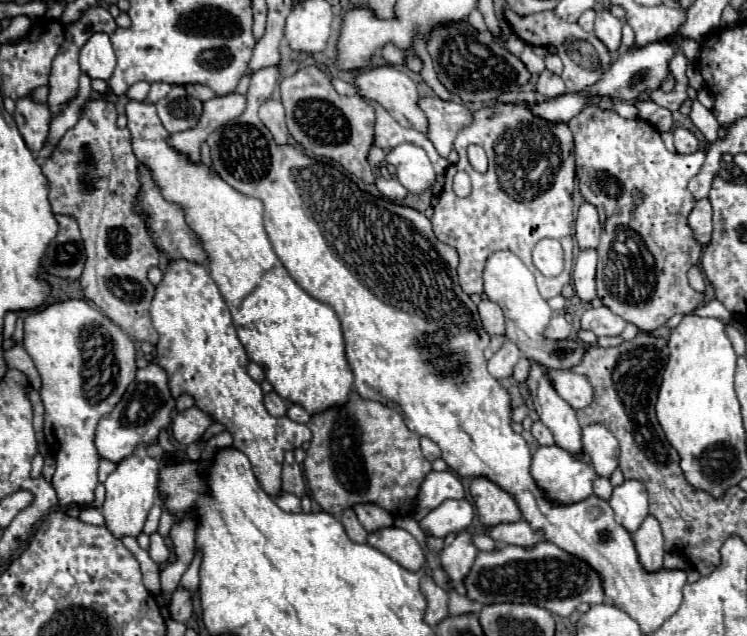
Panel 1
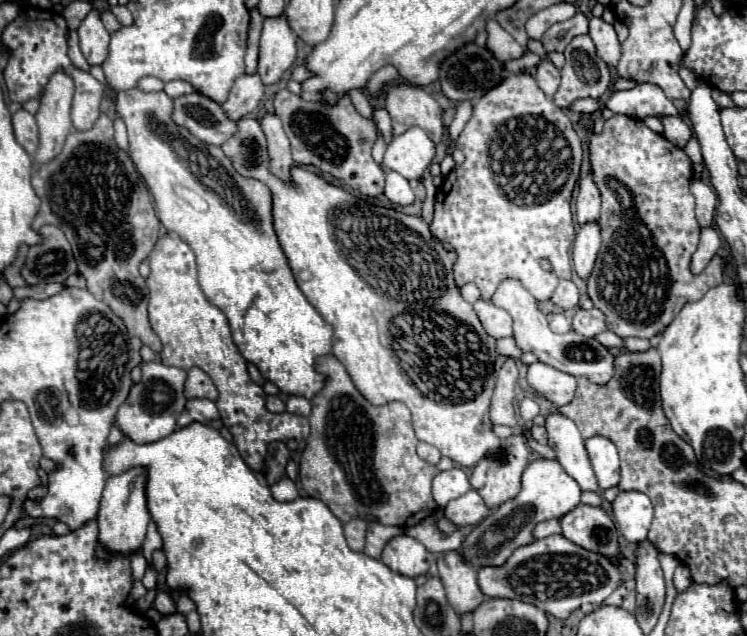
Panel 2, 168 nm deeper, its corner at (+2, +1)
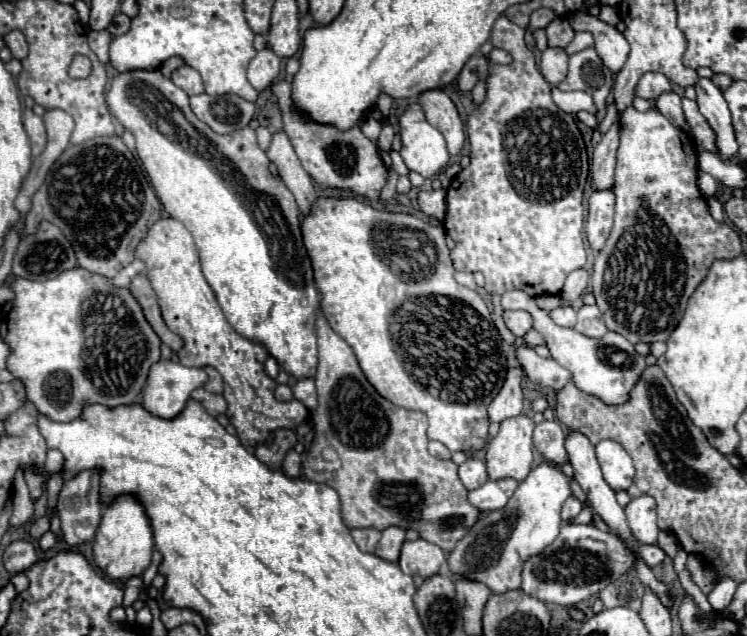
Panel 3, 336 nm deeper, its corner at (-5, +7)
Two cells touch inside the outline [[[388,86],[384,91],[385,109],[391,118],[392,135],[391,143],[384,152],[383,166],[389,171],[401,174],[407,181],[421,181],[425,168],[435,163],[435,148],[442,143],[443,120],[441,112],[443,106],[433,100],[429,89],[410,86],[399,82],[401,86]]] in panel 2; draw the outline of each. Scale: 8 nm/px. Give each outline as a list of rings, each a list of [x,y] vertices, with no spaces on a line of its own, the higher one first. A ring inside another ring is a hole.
[[[399,82],[401,86],[388,86],[384,91],[385,109],[391,118],[392,135],[403,134],[411,126],[425,130],[433,143],[441,145],[443,136],[443,106],[433,100],[429,89],[410,86]]]
[[[411,126],[407,131],[391,139],[384,152],[383,166],[401,174],[407,181],[421,181],[425,168],[435,163],[436,143],[425,130]]]

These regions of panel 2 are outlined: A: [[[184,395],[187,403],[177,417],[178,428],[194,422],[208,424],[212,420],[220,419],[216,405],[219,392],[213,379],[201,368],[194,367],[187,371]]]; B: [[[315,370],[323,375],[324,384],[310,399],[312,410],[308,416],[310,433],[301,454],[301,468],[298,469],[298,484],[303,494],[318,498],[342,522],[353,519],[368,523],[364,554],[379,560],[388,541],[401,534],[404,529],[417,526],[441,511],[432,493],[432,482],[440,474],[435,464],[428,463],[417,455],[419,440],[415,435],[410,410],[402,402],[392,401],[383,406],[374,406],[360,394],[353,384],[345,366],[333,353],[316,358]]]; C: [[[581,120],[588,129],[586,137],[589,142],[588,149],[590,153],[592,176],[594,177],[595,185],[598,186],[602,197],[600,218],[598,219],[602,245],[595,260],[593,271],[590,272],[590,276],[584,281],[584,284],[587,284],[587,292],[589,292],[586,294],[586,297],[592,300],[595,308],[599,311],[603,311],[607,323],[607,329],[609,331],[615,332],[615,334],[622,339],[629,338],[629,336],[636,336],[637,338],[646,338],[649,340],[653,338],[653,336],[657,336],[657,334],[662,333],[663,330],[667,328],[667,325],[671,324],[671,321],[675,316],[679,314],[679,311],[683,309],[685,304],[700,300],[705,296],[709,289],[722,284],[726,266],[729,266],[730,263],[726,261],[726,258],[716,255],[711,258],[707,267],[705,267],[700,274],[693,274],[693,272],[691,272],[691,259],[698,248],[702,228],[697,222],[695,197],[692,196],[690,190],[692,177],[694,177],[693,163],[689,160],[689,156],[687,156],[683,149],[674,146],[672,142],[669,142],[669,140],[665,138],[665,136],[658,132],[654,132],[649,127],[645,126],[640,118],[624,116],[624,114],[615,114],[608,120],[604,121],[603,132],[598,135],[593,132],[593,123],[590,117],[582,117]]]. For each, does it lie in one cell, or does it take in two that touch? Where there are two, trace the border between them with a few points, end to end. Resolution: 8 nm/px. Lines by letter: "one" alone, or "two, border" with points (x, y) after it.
A: two, border (187, 399), (203, 397), (215, 401)
B: two, border (368, 523), (370, 521), (378, 521), (387, 525), (397, 525), (403, 529)
C: one

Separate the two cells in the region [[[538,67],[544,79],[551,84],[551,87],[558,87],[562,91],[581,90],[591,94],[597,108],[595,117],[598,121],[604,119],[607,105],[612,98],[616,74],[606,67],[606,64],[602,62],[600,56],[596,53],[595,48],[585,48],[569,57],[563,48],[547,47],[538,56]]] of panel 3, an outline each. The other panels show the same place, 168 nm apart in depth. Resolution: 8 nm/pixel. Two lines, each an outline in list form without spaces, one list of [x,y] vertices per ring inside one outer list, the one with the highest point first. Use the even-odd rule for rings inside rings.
[[[547,47],[538,56],[538,67],[544,79],[557,87],[566,79],[569,65],[569,56],[565,49],[558,47]]]
[[[585,48],[569,57],[566,79],[558,84],[562,91],[584,91],[593,96],[598,121],[604,119],[607,105],[612,98],[615,73],[602,62],[596,49]]]

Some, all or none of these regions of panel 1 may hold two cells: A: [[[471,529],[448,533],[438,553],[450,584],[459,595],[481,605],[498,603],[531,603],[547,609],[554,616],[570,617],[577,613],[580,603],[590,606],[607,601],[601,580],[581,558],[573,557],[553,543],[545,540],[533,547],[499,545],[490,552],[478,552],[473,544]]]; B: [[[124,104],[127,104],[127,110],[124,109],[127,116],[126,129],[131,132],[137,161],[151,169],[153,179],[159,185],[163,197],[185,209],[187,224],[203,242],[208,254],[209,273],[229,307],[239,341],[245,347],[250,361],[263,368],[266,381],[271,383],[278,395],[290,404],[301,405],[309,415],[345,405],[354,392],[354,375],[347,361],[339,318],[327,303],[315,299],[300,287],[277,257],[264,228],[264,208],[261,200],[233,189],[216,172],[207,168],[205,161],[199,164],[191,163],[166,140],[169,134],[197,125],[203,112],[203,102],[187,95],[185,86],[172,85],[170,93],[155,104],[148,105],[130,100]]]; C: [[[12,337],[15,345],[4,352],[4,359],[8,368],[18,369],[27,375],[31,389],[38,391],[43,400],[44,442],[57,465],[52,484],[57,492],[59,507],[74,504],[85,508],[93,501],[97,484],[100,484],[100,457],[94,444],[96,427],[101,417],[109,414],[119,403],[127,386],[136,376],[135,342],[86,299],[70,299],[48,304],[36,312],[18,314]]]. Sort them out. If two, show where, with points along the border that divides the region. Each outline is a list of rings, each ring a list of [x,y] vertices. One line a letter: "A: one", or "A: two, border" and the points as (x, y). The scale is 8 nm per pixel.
A: two, border (478, 552), (462, 580), (466, 595)
B: two, border (154, 104), (156, 115), (169, 133)
C: two, border (25, 313), (21, 344), (40, 377), (41, 386), (38, 391)

